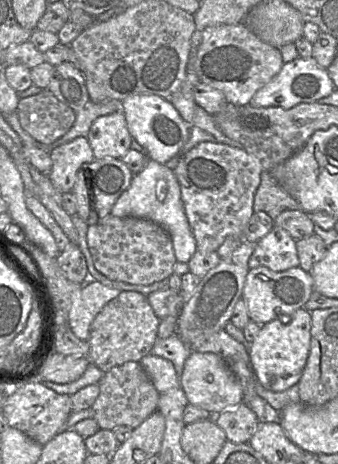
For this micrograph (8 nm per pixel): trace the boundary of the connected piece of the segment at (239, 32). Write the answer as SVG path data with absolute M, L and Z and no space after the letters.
M244 23L220 24L204 31L197 51L195 71L202 81L220 90L228 103L245 105L283 66L281 52L259 39Z

